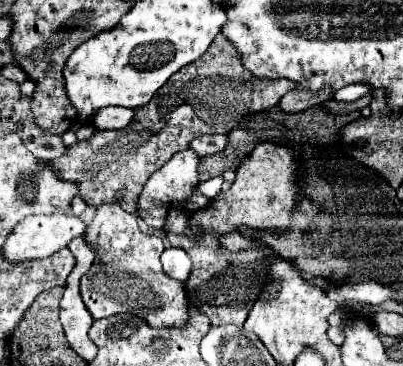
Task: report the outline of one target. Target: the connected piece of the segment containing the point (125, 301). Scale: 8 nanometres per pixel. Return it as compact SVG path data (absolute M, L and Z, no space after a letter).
M111 203L111 205L103 205L97 207L97 215L93 219L93 223L87 227L87 239L91 245L95 245L95 235L97 235L97 263L99 263L99 273L91 275L83 275L81 279L81 297L85 307L89 309L91 317L94 320L103 319L103 317L111 317L117 313L135 313L141 315L143 319L147 319L147 323L151 323L153 327L169 327L169 325L183 325L187 323L189 315L187 315L187 299L183 293L183 283L171 279L165 275L165 271L161 269L161 253L163 253L163 241L157 235L147 235L139 229L139 217L131 215L127 211L123 211L119 207L119 203Z

